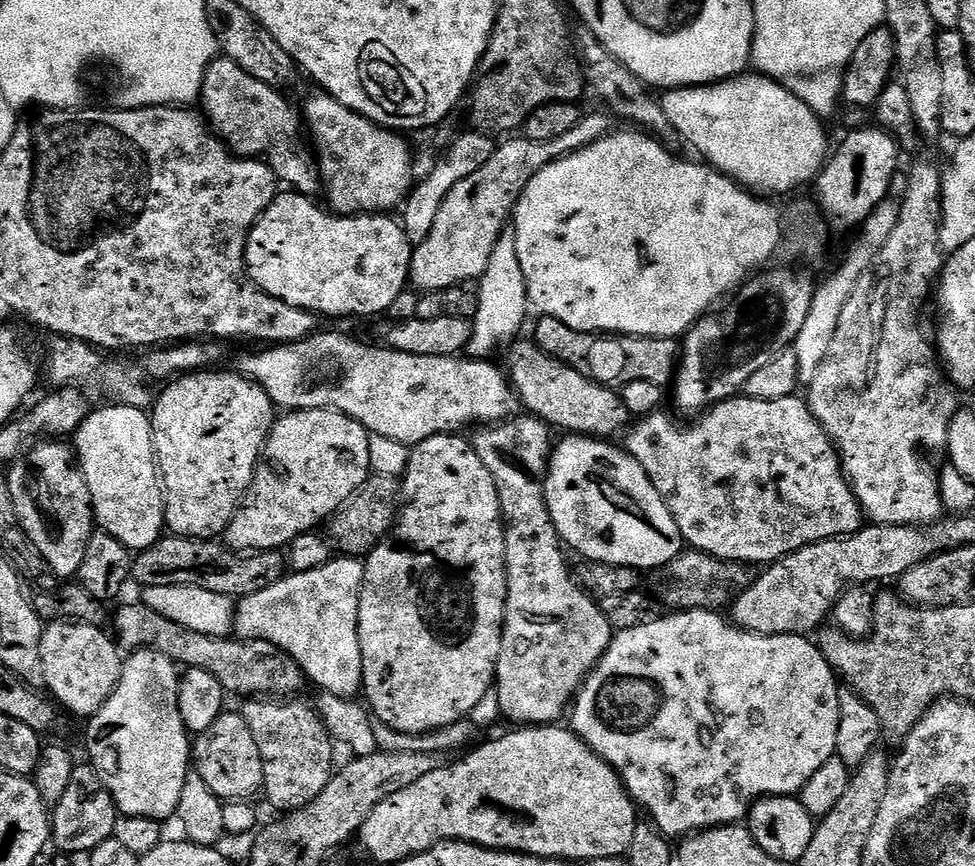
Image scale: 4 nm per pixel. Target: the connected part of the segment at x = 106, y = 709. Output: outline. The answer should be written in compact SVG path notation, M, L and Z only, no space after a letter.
M149 648L133 652L124 660L124 669L114 694L110 694L102 710L95 712L87 721L87 759L98 770L106 790L110 790L119 815L154 818L161 822L171 821L176 815L192 760L190 733L178 710L180 678L177 664L166 658L166 654L158 654Z

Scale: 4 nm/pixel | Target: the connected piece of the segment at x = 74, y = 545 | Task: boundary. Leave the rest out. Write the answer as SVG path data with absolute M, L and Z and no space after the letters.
M36 442L9 468L12 469L6 473L6 479L10 498L14 498L14 510L18 514L20 529L30 538L38 554L46 558L50 570L54 570L57 578L68 582L79 577L82 558L86 555L86 546L94 531L94 517L90 490L80 469L75 447L68 442Z

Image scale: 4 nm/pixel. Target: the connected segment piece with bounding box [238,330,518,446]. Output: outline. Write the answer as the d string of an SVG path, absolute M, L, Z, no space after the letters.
M317 330L305 340L292 344L265 347L265 352L248 352L240 360L241 376L253 380L272 399L280 410L301 408L329 408L354 418L369 434L382 438L394 438L409 446L420 444L426 438L441 434L460 434L467 424L491 426L507 420L518 412L516 393L503 371L500 372L488 360L457 358L455 356L419 356L395 352L393 348L371 348L352 336L340 332Z

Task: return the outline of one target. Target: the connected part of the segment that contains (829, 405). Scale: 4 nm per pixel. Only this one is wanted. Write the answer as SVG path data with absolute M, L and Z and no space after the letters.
M916 164L912 172L907 173L909 185L906 196L899 201L896 214L896 225L894 230L890 230L890 238L878 250L878 254L872 259L872 264L858 278L846 306L842 306L842 314L838 318L838 330L834 330L834 338L830 342L830 350L826 350L826 358L822 358L822 366L818 366L818 374L814 374L814 382L807 385L806 399L808 408L812 411L812 416L824 428L824 432L832 439L836 446L836 452L840 456L840 465L844 467L844 476L848 479L848 485L856 495L856 501L860 503L860 510L865 517L873 524L915 524L917 526L927 526L935 524L941 519L944 512L944 504L940 500L940 482L937 473L932 472L932 468L920 457L920 448L940 448L948 447L948 434L950 432L950 422L958 411L956 405L957 389L946 379L941 365L938 363L938 349L933 337L924 333L924 328L920 325L920 319L924 316L924 303L929 303L934 289L940 279L940 273L944 271L945 253L942 251L940 243L940 225L942 223L942 201L940 198L940 185L942 183L941 169L936 169L932 164Z

